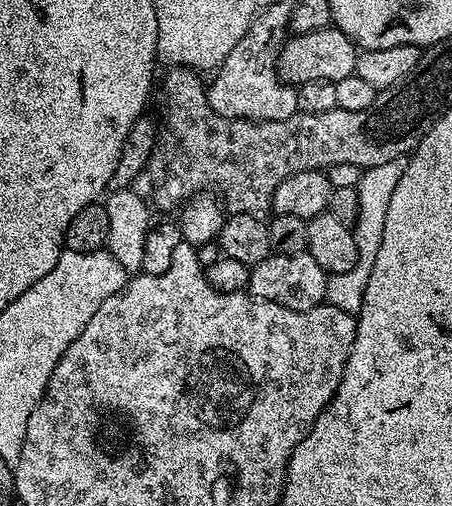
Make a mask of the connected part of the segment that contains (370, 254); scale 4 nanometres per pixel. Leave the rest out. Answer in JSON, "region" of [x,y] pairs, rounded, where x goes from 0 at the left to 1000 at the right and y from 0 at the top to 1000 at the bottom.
{"region":[[[898,316],[856,318],[847,326],[810,330],[799,340],[799,356],[790,360],[794,389],[794,421],[790,439],[781,443],[790,514],[785,526],[763,540],[728,543],[719,573],[719,599],[741,611],[759,611],[770,623],[788,625],[803,603],[803,579],[812,579],[812,553],[821,547],[821,532],[830,524],[830,506],[838,500],[838,484],[847,476],[847,437],[856,437],[856,405],[865,405],[865,381],[874,381],[874,366],[883,366],[883,350],[892,350]]]}

